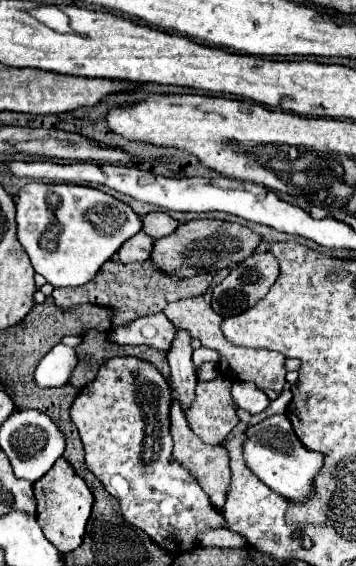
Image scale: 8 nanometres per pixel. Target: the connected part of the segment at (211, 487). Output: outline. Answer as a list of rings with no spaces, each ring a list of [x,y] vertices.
[[[174,395],[174,401],[172,401],[172,409],[170,409],[170,433],[172,433],[172,439],[174,439],[174,459],[184,467],[188,469],[194,479],[198,481],[198,485],[204,489],[204,493],[210,497],[212,505],[216,509],[222,509],[224,507],[224,499],[228,497],[228,483],[232,479],[232,471],[230,471],[230,457],[228,457],[228,451],[222,447],[222,445],[206,445],[202,443],[196,435],[192,435],[192,429],[188,427],[188,421],[184,419],[184,411],[180,409],[178,401],[176,401],[176,395]]]

